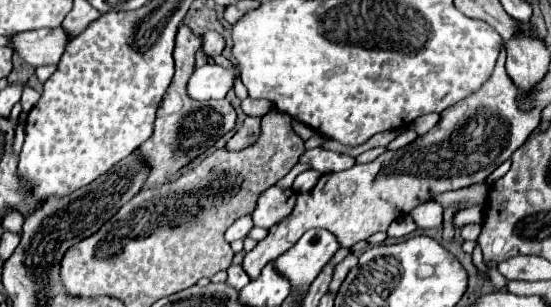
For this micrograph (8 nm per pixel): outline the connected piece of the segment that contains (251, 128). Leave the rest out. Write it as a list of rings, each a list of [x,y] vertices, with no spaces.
[[[247,116],[243,126],[227,142],[227,150],[241,150],[241,148],[249,146],[257,138],[257,134],[259,134],[259,122],[261,122],[259,116]]]

